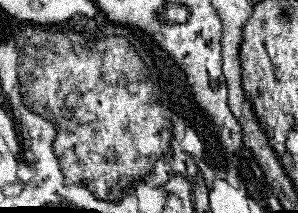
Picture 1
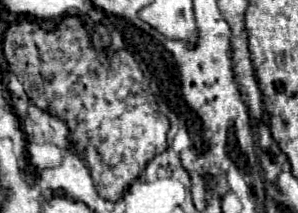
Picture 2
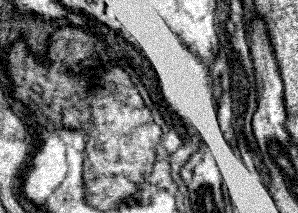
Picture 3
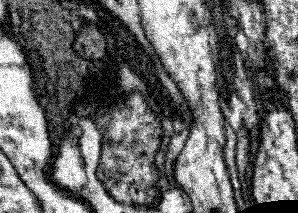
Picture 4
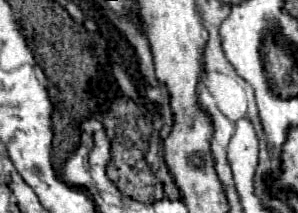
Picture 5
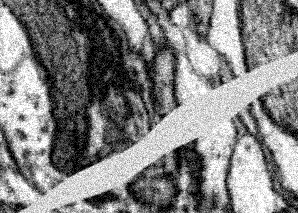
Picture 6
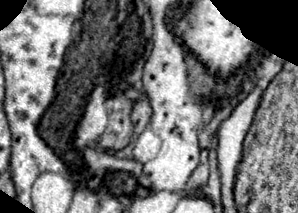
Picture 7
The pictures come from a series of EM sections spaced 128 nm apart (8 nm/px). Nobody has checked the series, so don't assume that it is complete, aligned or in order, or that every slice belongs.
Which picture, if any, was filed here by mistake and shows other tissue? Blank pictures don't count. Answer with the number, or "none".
none

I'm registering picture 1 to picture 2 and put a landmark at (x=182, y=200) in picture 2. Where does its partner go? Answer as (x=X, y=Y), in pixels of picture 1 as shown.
(x=187, y=200)

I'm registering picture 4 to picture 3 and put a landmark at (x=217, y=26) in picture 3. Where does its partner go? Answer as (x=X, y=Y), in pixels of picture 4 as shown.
(x=206, y=33)

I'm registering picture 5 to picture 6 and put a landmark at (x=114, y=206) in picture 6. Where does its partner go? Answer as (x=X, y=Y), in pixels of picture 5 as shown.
(x=106, y=192)

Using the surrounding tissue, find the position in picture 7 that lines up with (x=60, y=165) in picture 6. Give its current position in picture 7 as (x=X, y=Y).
(x=35, y=124)

